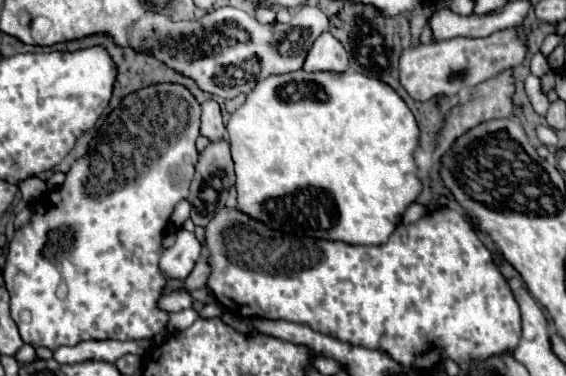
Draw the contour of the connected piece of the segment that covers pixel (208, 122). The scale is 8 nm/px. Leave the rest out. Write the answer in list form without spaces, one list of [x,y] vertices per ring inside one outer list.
[[[206,101],[202,105],[202,123],[200,123],[200,135],[206,137],[208,141],[216,143],[226,137],[226,127],[222,123],[222,113],[218,103]]]

